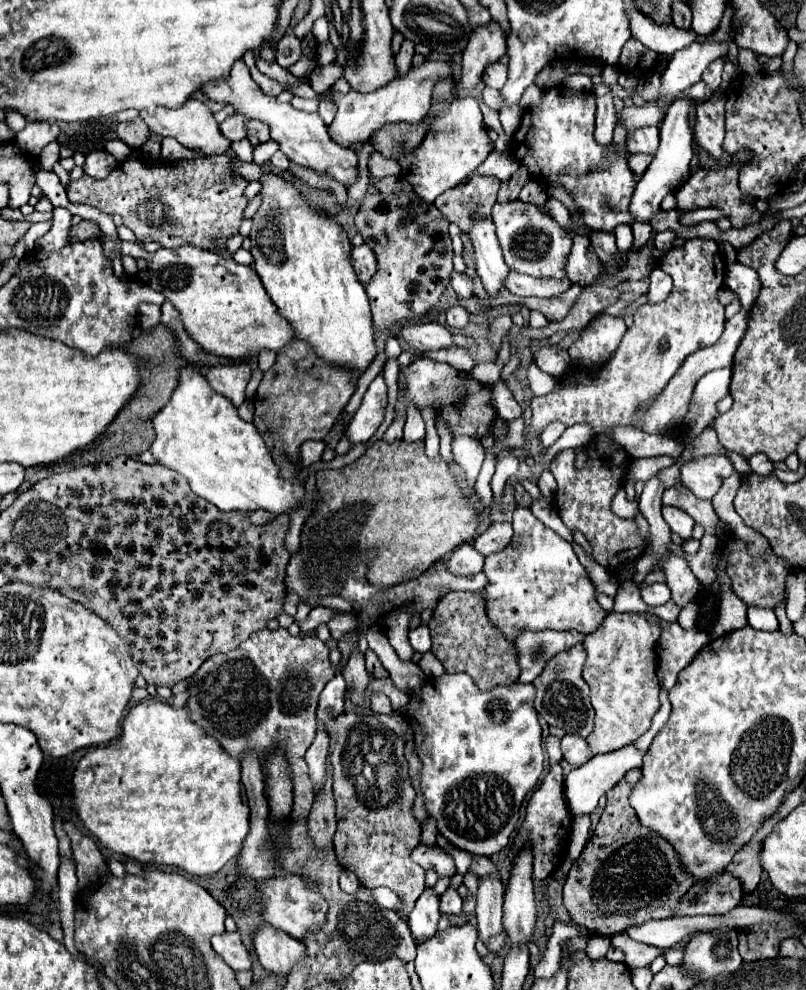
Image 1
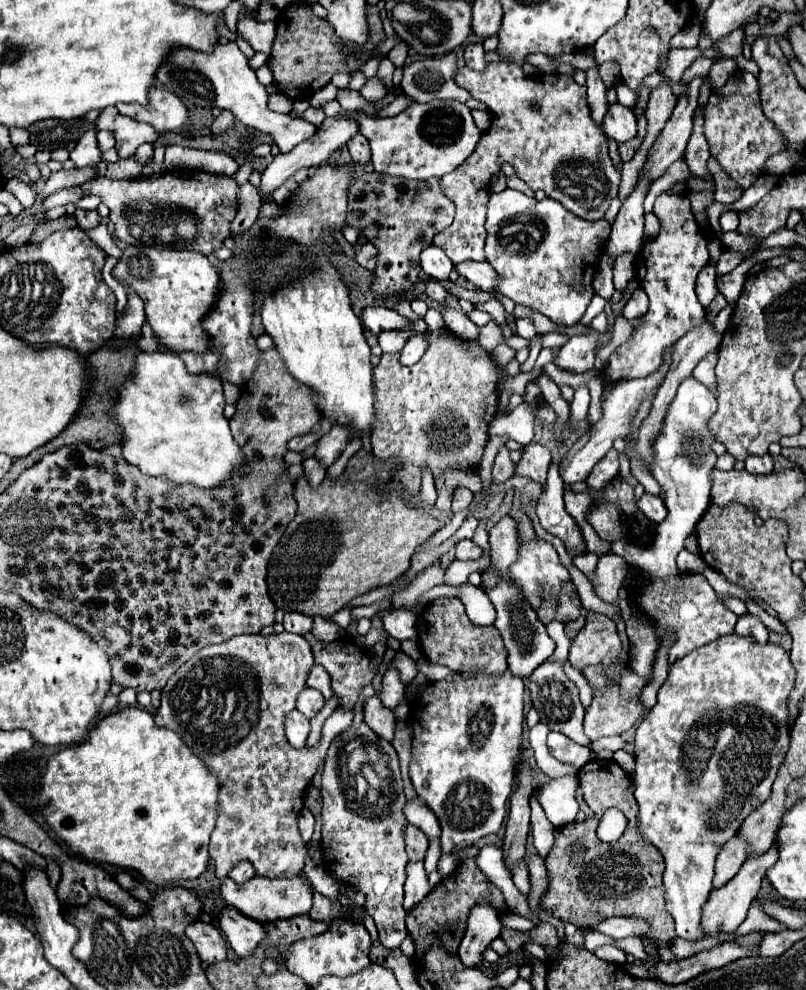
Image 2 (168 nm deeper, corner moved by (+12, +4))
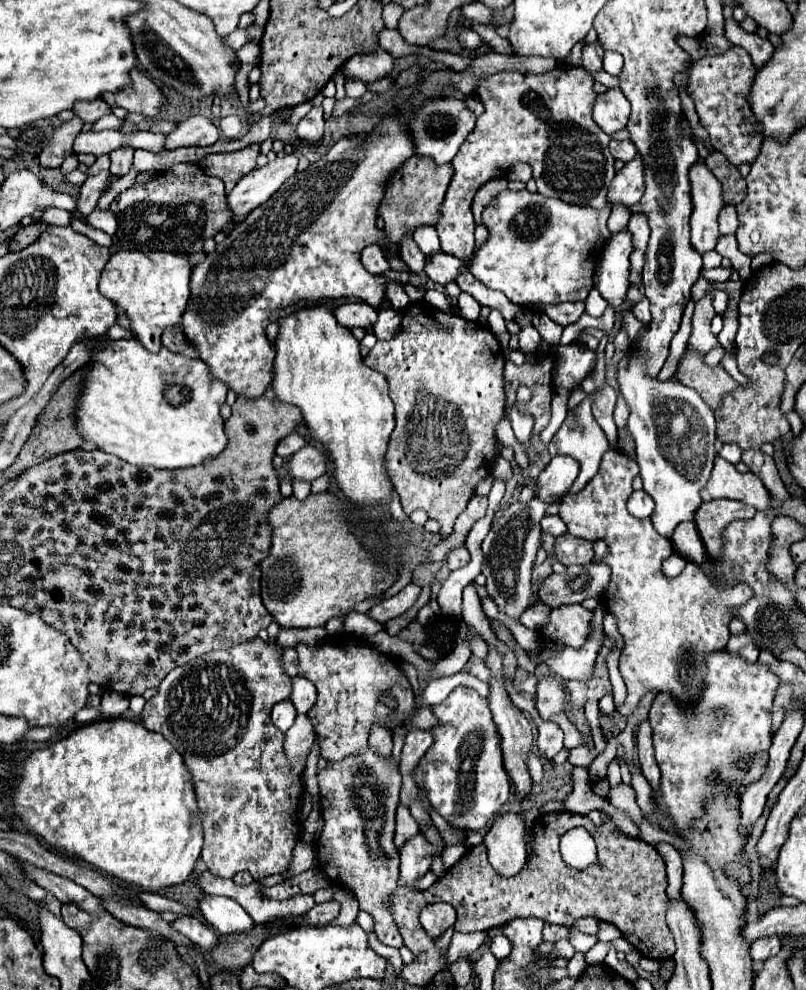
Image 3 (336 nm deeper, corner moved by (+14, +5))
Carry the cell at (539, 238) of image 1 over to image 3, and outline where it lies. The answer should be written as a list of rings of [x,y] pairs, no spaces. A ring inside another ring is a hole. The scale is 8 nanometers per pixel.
[[[502,191],[494,201],[482,211],[482,225],[488,229],[488,239],[476,249],[468,271],[482,281],[486,287],[502,291],[516,305],[538,305],[538,303],[564,303],[564,301],[586,301],[594,277],[596,255],[610,239],[606,221],[610,217],[610,207],[578,207],[560,199],[550,199],[540,193],[522,191]]]

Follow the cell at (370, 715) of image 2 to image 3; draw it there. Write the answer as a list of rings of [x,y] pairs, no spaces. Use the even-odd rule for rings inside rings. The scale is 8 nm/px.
[[[374,725],[370,731],[370,749],[380,757],[390,757],[392,753],[392,733],[382,725]]]

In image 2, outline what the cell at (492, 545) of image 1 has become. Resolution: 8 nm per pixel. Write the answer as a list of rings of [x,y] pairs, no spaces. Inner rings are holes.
[[[460,540],[456,544],[456,558],[458,560],[476,560],[482,556],[482,548],[476,546],[472,540]]]

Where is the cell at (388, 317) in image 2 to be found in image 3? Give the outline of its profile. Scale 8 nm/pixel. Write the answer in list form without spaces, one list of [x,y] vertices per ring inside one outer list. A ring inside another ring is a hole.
[[[362,301],[356,303],[344,303],[338,309],[334,309],[334,317],[340,325],[352,329],[352,327],[372,327],[378,319],[378,311]]]

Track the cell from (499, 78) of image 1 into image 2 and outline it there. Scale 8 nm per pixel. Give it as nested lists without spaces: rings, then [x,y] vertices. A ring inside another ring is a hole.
[[[480,42],[476,44],[470,44],[464,52],[464,60],[466,60],[466,66],[476,70],[476,72],[484,72],[484,68],[488,66],[488,60],[486,60],[486,54],[484,54],[484,48]]]

